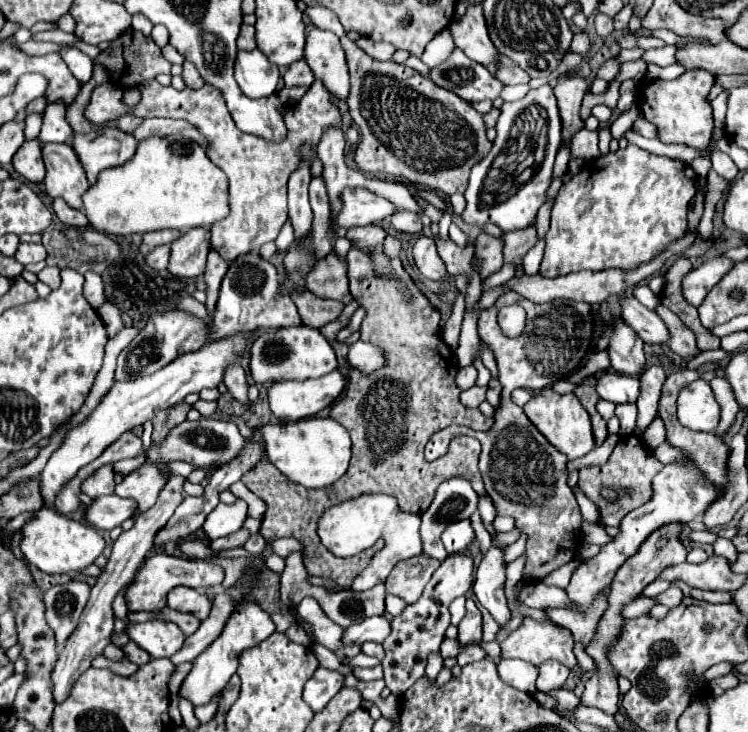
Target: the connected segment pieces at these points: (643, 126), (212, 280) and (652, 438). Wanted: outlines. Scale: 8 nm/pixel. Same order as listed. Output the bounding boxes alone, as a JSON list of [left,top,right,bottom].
[[631,119,657,139],[205,251,229,319],[643,417,665,451]]

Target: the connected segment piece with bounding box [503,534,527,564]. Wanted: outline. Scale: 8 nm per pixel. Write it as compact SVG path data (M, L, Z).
M523 535L514 543L503 549L506 563L510 563L521 556L525 551L527 536Z

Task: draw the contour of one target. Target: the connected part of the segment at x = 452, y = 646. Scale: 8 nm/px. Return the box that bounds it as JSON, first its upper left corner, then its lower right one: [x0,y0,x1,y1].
[441,639,459,659]

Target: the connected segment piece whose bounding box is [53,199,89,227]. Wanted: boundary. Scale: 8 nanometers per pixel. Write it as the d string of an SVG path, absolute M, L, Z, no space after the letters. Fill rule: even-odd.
M55 199L55 201L53 201L53 211L55 211L55 215L57 215L63 223L67 223L67 225L85 227L85 225L89 223L87 217L85 217L85 213L71 209L63 199Z

